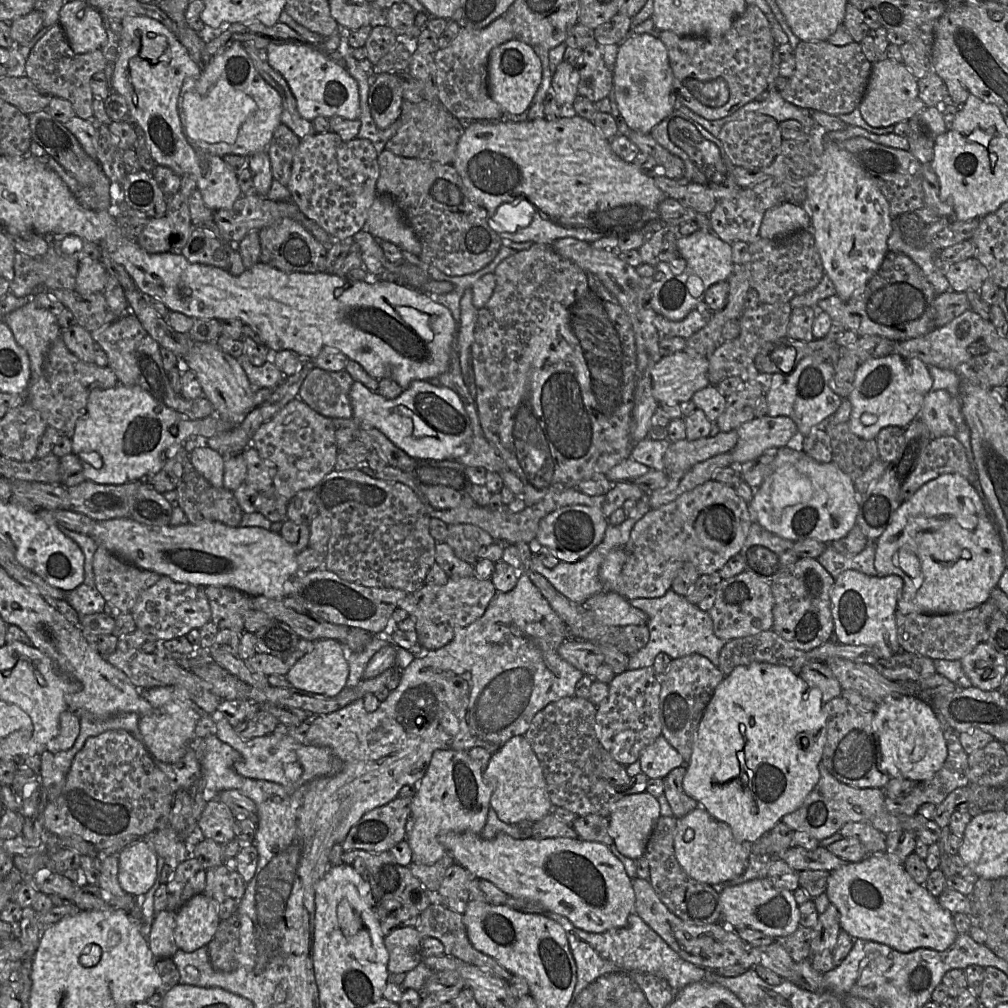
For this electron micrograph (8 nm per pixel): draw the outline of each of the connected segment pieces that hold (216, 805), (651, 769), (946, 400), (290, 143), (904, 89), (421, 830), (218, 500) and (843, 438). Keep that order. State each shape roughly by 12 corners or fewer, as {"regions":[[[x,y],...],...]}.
{"regions":[[[219,798],[197,820],[200,837],[234,839],[235,819]],[[663,735],[642,750],[642,772],[663,779],[685,764]],[[930,391],[917,419],[933,438],[955,437],[951,396]],[[280,123],[267,148],[273,178],[289,182],[299,137]],[[873,63],[859,105],[872,127],[908,121],[926,108],[902,63]],[[436,750],[406,823],[412,862],[480,835],[491,789],[467,751]],[[189,459],[175,491],[189,523],[239,526],[232,491],[212,486]],[[824,424],[832,463],[855,482],[879,458],[875,439]]]}

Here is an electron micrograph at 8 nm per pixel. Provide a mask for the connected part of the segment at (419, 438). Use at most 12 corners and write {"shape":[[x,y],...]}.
{"shape":[[415,380],[395,399],[354,381],[352,417],[414,459],[474,437],[457,393]]}

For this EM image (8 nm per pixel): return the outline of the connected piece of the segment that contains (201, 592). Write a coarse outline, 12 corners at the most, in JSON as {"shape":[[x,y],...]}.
{"shape":[[163,575],[130,613],[158,641],[211,620],[204,587]]}

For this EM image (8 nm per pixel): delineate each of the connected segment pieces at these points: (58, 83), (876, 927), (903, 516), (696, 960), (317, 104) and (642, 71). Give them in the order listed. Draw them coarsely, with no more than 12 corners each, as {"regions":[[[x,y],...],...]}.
{"regions":[[[59,23],[36,43],[25,75],[77,117],[94,116],[100,49],[75,53]],[[887,853],[829,871],[853,939],[902,953],[948,949],[941,907]],[[942,474],[876,541],[903,614],[990,598],[1004,571],[994,516]],[[632,880],[634,913],[682,959],[713,972],[745,942],[723,920],[689,924],[649,880]],[[304,42],[270,43],[269,65],[306,120],[357,120],[348,70]],[[650,34],[619,45],[613,93],[648,134],[675,109],[668,52]]]}

